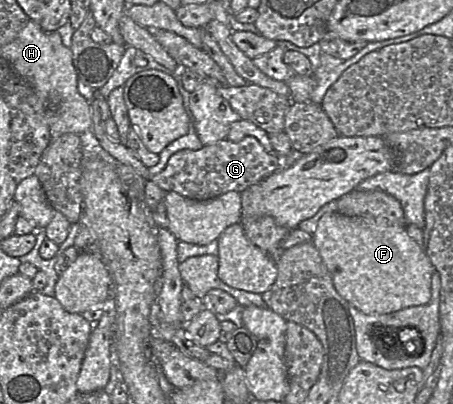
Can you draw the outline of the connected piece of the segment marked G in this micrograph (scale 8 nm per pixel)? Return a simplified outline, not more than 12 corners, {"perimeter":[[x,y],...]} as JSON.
{"perimeter":[[256,138],[173,154],[152,181],[207,201],[279,169]]}

